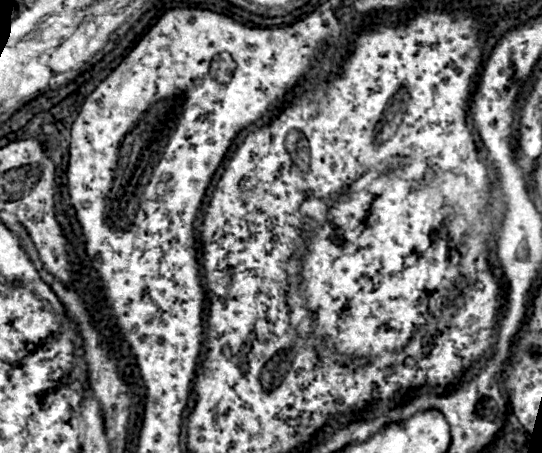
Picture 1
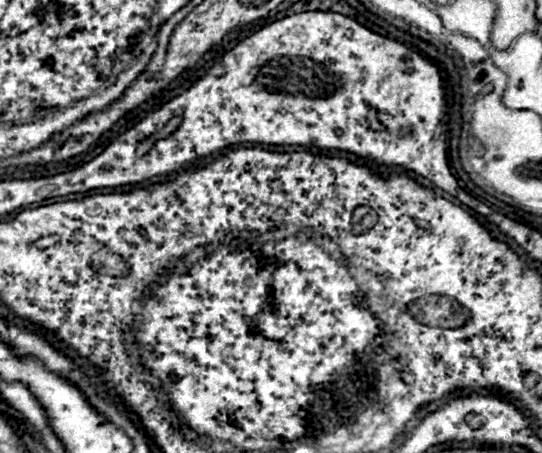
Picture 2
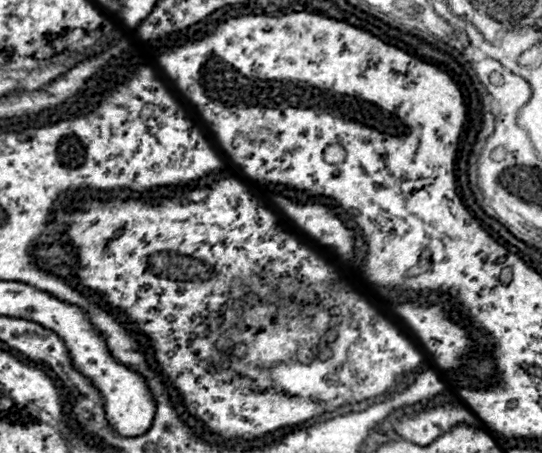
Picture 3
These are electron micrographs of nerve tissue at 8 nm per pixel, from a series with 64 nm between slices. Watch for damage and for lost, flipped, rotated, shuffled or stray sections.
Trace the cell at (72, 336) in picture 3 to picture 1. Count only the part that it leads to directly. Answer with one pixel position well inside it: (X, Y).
(419, 442)

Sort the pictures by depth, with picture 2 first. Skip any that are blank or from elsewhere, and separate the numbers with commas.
2, 1, 3

